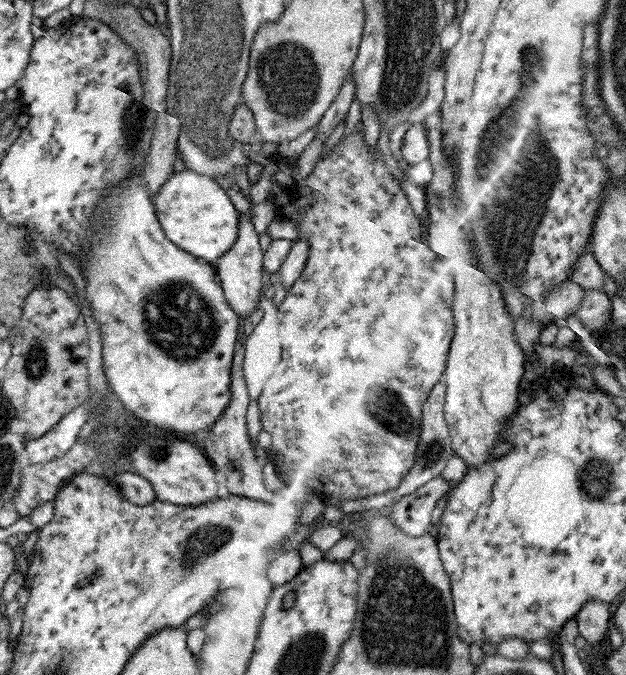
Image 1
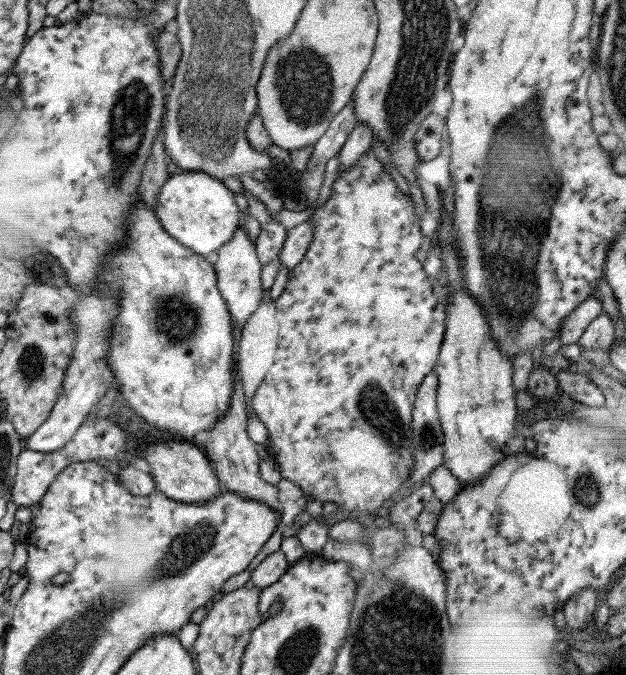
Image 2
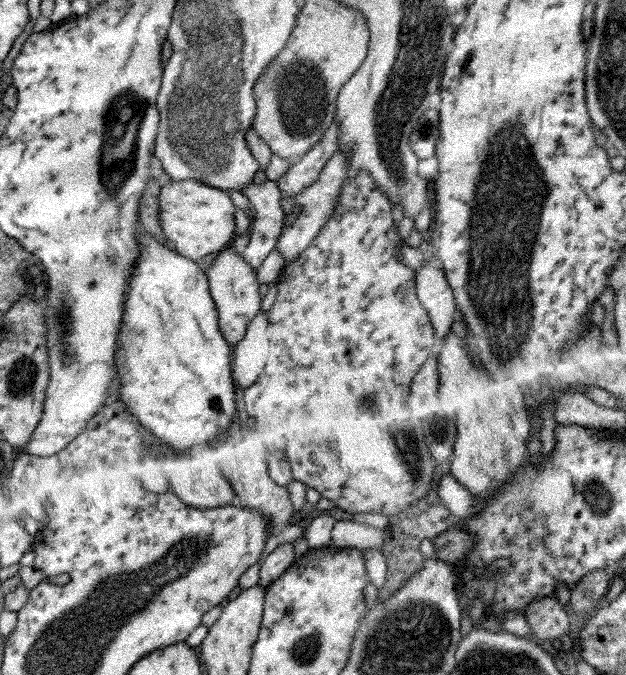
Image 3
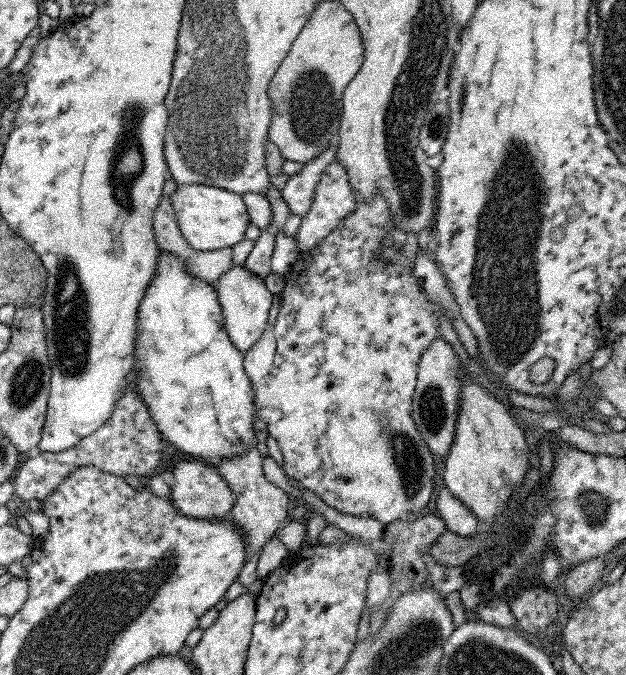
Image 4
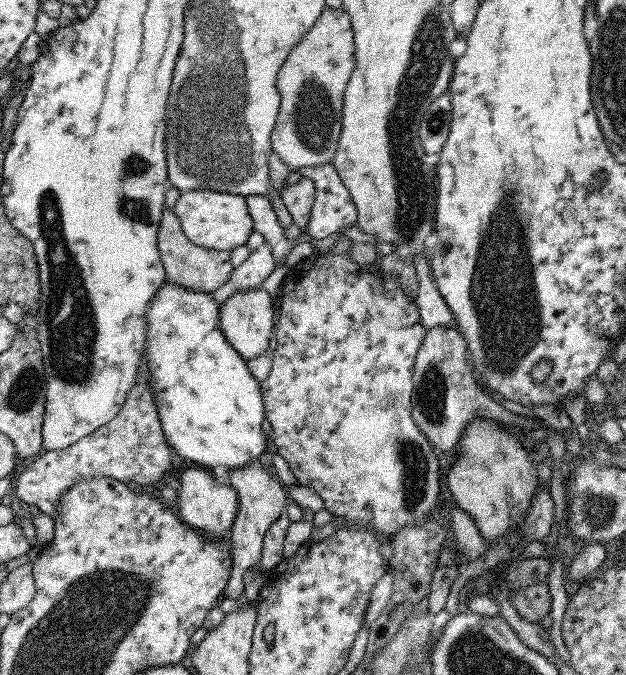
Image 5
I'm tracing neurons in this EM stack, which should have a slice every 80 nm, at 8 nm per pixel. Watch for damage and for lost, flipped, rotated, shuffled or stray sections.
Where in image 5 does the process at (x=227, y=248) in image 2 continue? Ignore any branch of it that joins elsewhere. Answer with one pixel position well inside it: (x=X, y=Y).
(x=245, y=319)

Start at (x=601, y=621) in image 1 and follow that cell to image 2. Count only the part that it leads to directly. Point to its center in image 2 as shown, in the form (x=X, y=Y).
(x=578, y=611)

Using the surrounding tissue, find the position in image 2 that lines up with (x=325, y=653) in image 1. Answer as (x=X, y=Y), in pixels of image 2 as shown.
(x=314, y=653)

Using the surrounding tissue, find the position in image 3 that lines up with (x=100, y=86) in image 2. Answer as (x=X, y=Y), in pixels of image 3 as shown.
(x=93, y=88)

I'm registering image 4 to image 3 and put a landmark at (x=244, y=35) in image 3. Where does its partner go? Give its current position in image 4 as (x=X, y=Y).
(x=251, y=33)

